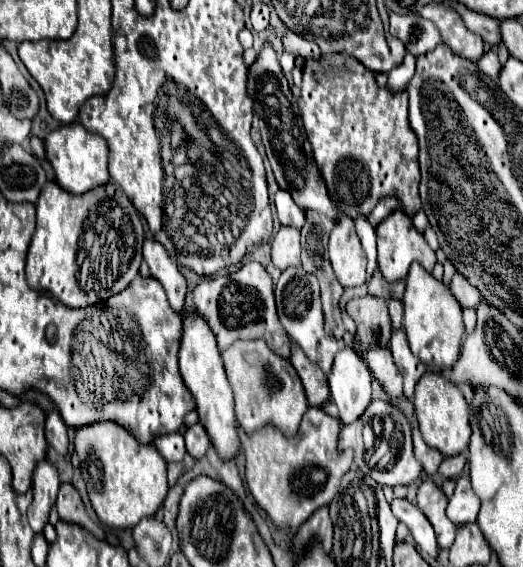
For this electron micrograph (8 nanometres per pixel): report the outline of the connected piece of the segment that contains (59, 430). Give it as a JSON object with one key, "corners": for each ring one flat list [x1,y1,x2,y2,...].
{"corners":[[56,408,46,416,46,440,58,454,68,452,68,426,62,422]]}

